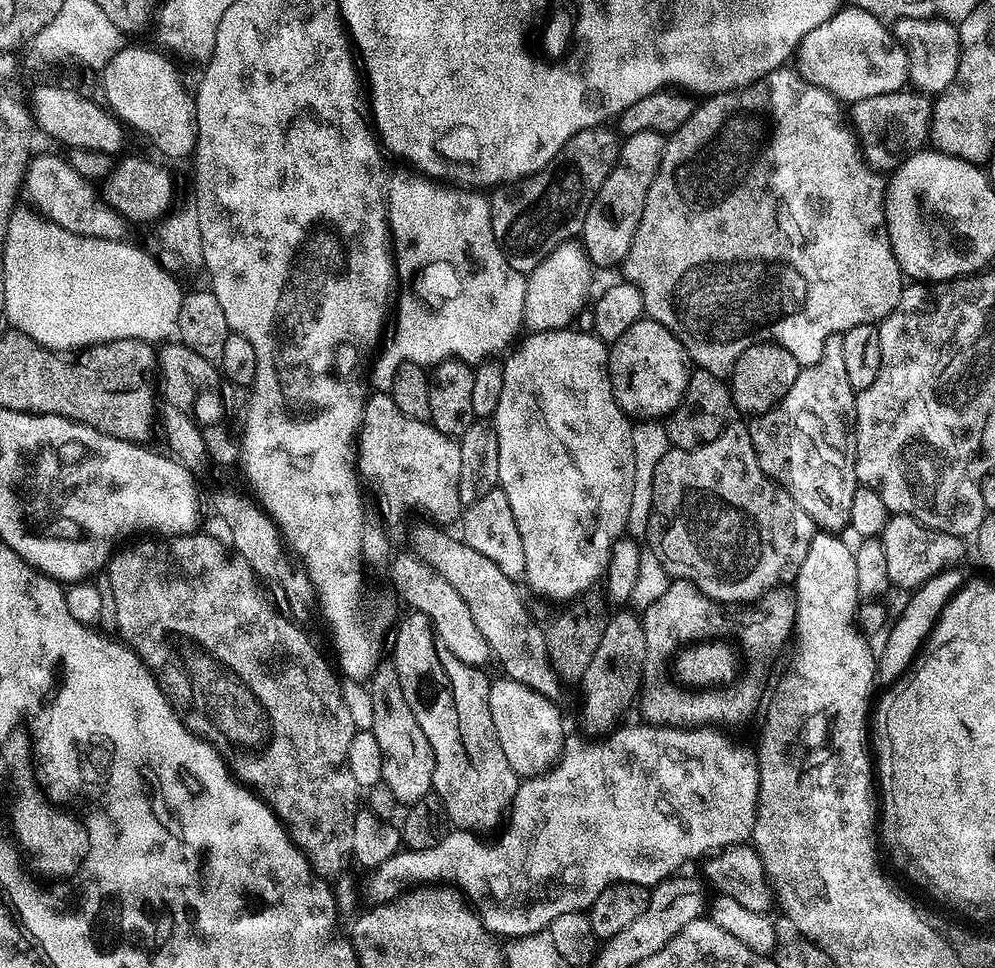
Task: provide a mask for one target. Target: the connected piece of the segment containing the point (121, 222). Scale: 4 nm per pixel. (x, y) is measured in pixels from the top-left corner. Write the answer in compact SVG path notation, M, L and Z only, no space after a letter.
M33 155L28 162L28 173L24 175L23 191L29 196L31 203L41 215L54 221L62 230L70 230L70 234L82 234L90 238L103 240L123 240L126 233L126 221L118 210L111 207L98 191L93 181L82 178L78 170L61 156Z

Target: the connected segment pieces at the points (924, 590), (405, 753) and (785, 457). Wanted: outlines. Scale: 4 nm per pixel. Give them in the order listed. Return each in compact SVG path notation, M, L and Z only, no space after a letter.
M957 566L947 568L945 572L939 572L934 578L930 578L921 588L915 589L912 596L904 604L904 609L900 612L900 617L891 621L890 627L885 635L883 650L877 657L877 681L885 684L895 683L901 676L907 673L912 667L917 656L920 655L925 641L931 635L937 620L943 614L943 610L951 602L954 595L966 583L963 567Z
M382 662L370 677L372 684L372 723L371 732L378 740L382 754L382 782L390 786L394 798L398 798L401 806L418 802L426 793L432 791L434 778L434 754L430 750L430 742L426 742L426 734L422 734L422 726L418 726L418 718L414 718L414 710L406 702L406 694L402 694L402 682L398 682L398 670L395 663Z
M843 335L826 338L822 358L809 368L801 368L794 386L790 386L780 403L768 412L759 413L753 419L756 421L748 424L752 445L765 474L810 514L817 529L833 534L848 528L850 506L858 486L854 432L849 427L856 422L857 389L850 386L850 377L846 375L843 345Z

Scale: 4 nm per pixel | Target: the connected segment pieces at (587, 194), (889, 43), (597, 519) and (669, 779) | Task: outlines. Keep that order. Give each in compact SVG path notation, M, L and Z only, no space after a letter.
M601 126L574 133L549 164L542 166L537 172L529 173L528 176L499 185L493 191L496 193L491 193L494 238L506 262L514 266L514 270L525 274L533 272L543 260L549 259L555 253L559 244L577 239L583 233L586 214L598 190L602 190L602 182L606 182L610 170L616 165L616 159L620 156L622 140L613 129L612 132L608 126Z
M845 6L822 26L814 26L798 49L798 71L802 79L826 90L837 101L855 102L878 94L901 91L909 83L908 59L889 25L866 14L866 10Z
M566 327L553 332L533 332L525 335L507 353L508 360L503 361L502 398L498 398L498 406L494 413L494 427L498 438L498 478L500 479L498 486L504 491L506 498L510 498L510 510L514 510L518 534L522 534L522 546L526 550L523 579L528 580L529 586L538 595L545 596L548 600L568 600L564 602L572 602L575 596L582 595L596 579L597 583L607 573L608 559L614 542L625 535L634 494L633 421L628 413L623 412L618 406L612 393L612 383L608 373L609 345L591 331L588 331L589 333L572 331L571 327Z
M640 722L637 728L623 728L623 726L617 727L614 731L610 732L608 736L600 739L585 738L583 735L572 736L572 734L565 735L564 738L564 750L560 754L559 760L548 769L547 772L542 773L541 776L530 776L520 781L520 789L516 792L516 796L512 800L512 806L510 809L510 815L506 820L506 829L508 830L501 836L500 844L483 844L481 837L475 832L465 832L463 830L449 831L447 836L442 838L442 842L438 842L438 846L433 848L427 848L421 852L414 852L411 850L401 850L396 852L390 858L386 858L386 862L382 862L376 868L371 869L367 873L368 877L365 878L364 884L362 880L362 900L365 905L375 906L377 904L389 904L391 900L401 896L403 892L408 891L413 886L427 886L435 882L451 882L455 887L459 888L464 893L465 897L470 901L473 908L480 913L480 920L483 921L484 927L497 938L505 938L504 936L510 936L509 938L519 938L523 936L530 936L536 933L543 933L554 922L554 918L560 917L562 914L570 914L571 912L583 912L591 908L594 898L598 898L598 894L602 894L602 890L606 890L611 884L642 884L645 886L655 886L662 881L668 879L669 876L679 873L680 868L687 860L699 861L701 858L707 857L709 854L715 854L720 851L721 848L728 848L731 844L746 844L752 839L752 831L754 830L754 822L756 821L756 799L758 798L758 786L760 785L760 767L756 765L757 753L752 752L748 748L743 748L740 744L735 744L728 736L723 736L723 731L717 730L712 726L705 726L702 728L665 728L663 726L657 726L649 724L647 722Z

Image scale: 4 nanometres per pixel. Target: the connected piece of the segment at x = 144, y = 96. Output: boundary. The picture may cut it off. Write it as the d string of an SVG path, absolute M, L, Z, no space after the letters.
M130 44L108 62L100 77L105 103L118 120L142 132L168 158L191 157L195 153L195 97L191 89L186 88L172 61L154 50Z

